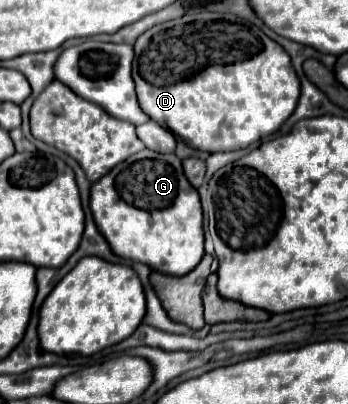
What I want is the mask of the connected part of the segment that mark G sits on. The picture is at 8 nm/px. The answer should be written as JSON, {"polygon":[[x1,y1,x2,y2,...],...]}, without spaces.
{"polygon":[[142,150,118,164,92,184,90,210,116,256,142,262,160,274,184,276,204,254,200,198,174,154]]}

